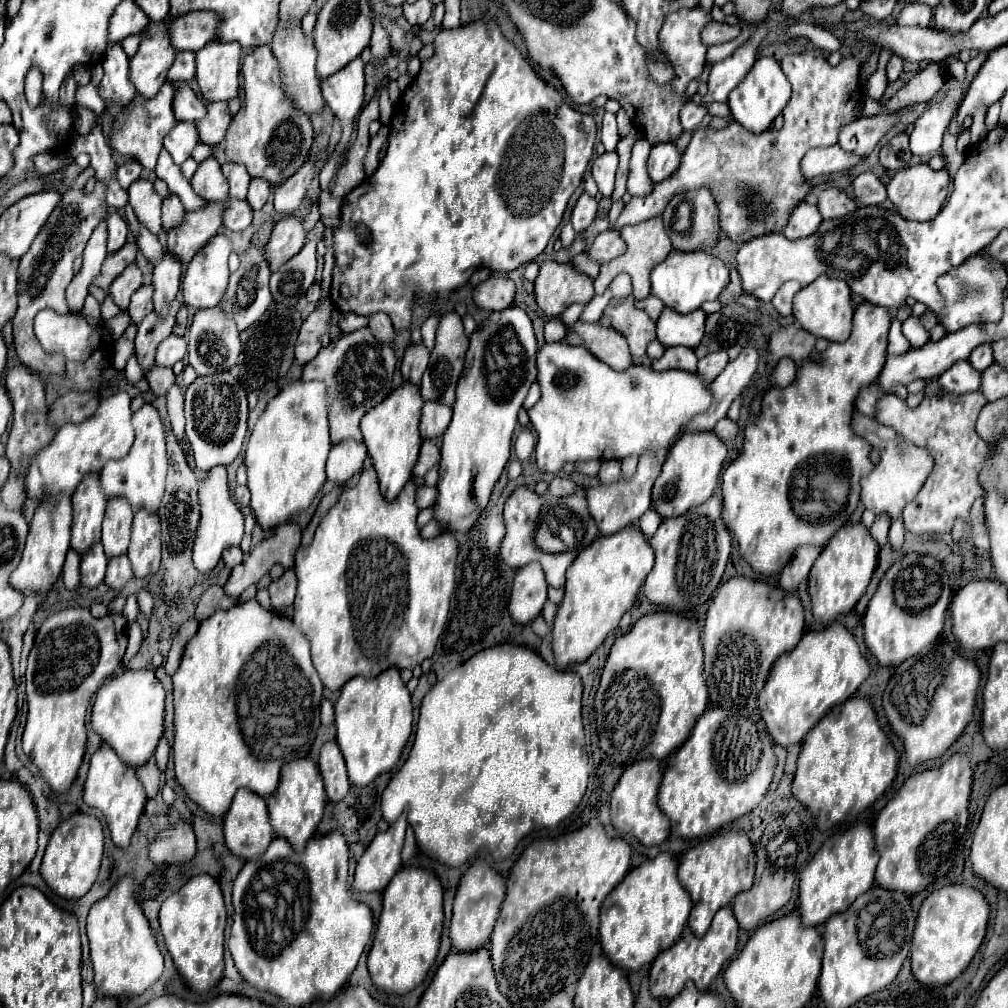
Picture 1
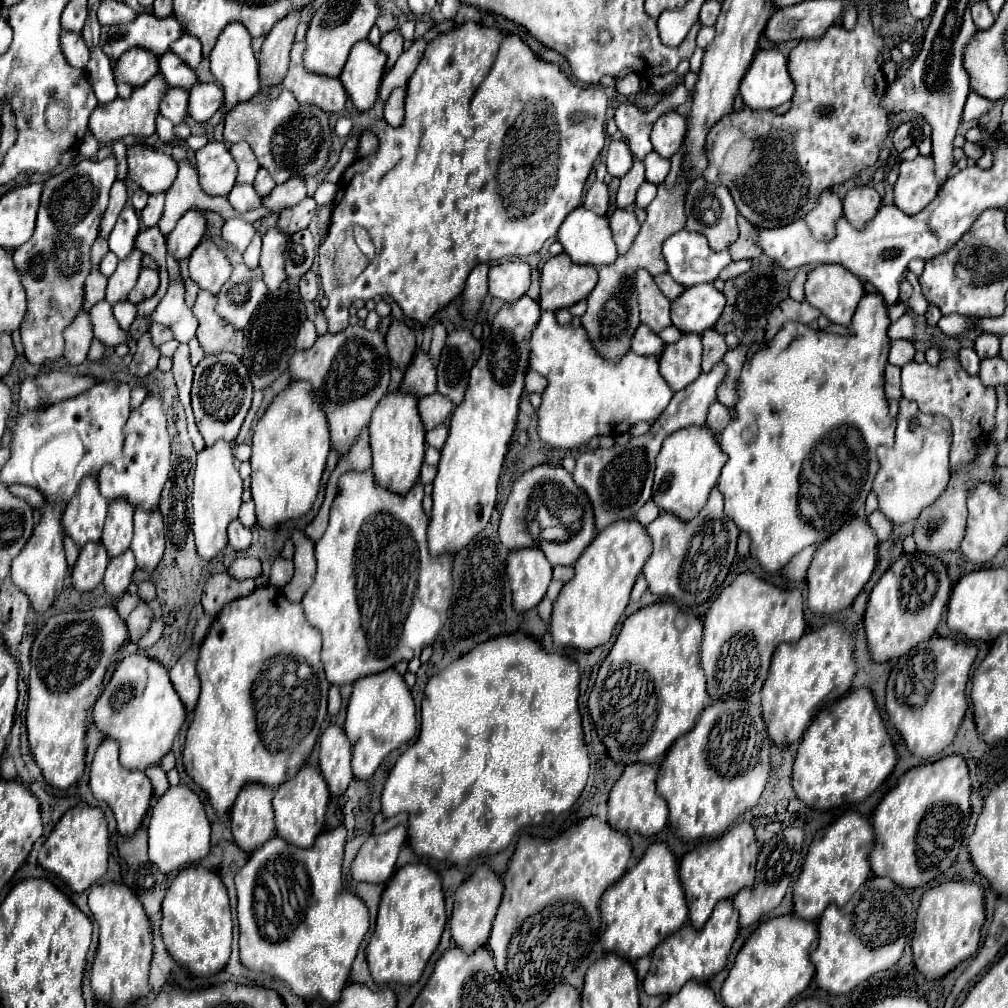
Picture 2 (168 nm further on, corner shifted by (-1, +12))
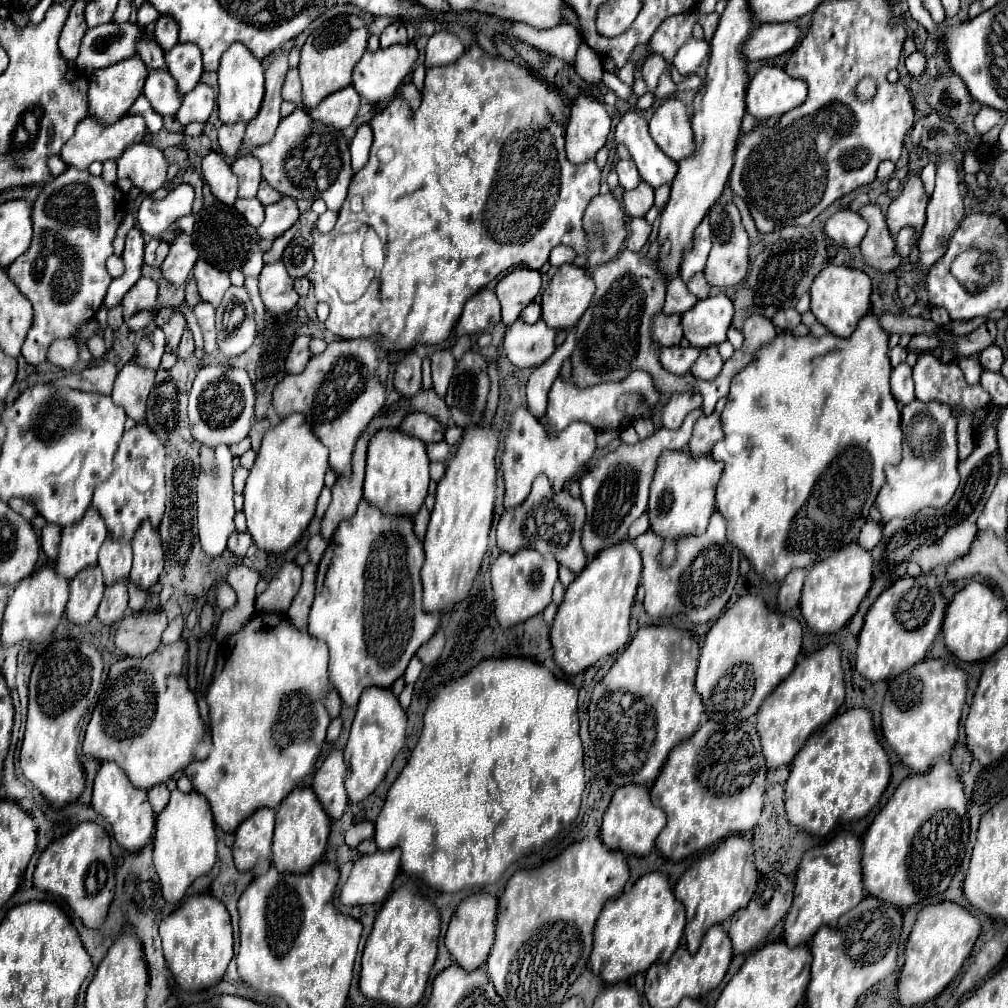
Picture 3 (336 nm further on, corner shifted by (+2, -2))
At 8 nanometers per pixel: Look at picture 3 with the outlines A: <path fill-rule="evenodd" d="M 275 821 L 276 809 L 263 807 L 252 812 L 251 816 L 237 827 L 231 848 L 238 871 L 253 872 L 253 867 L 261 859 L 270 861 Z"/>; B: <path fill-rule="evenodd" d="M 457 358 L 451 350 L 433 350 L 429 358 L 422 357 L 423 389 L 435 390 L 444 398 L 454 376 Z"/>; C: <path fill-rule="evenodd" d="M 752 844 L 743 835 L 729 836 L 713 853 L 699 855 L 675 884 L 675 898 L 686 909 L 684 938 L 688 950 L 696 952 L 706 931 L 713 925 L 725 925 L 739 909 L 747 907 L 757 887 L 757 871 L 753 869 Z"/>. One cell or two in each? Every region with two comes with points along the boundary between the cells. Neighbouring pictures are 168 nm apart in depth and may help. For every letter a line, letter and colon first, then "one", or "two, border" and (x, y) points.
A: one
B: two, border (429, 357), (431, 373), (433, 389)
C: one

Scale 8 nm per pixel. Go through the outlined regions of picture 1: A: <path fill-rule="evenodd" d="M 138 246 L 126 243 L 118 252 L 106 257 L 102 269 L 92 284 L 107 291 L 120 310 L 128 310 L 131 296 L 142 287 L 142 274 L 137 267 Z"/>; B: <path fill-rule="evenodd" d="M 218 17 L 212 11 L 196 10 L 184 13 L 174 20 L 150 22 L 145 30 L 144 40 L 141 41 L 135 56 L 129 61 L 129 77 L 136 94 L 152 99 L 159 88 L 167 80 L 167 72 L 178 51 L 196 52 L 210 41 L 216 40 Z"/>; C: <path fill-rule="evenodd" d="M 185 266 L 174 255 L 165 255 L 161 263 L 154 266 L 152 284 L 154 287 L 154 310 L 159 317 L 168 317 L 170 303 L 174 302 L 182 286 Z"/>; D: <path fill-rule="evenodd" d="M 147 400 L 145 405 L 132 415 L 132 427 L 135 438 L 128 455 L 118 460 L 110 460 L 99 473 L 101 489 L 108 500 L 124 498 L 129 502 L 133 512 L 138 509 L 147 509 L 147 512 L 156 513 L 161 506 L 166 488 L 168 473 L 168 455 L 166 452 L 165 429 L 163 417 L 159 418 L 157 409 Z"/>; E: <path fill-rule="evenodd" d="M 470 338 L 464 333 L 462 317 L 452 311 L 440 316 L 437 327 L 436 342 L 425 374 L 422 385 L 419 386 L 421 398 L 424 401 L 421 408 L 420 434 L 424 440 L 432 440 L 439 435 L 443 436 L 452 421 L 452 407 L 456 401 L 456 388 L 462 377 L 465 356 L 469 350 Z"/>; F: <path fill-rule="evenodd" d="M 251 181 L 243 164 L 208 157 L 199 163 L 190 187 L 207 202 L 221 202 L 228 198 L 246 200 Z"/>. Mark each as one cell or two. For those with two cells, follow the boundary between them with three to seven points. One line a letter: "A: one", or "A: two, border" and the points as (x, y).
A: two, border (134, 264), (130, 263), (110, 283), (107, 290), (108, 293)
B: two, border (165, 21), (170, 44), (177, 51)
C: one
D: one
E: two, border (424, 402), (426, 400), (441, 400), (451, 408)
F: two, border (221, 161), (220, 169), (228, 182), (229, 197)

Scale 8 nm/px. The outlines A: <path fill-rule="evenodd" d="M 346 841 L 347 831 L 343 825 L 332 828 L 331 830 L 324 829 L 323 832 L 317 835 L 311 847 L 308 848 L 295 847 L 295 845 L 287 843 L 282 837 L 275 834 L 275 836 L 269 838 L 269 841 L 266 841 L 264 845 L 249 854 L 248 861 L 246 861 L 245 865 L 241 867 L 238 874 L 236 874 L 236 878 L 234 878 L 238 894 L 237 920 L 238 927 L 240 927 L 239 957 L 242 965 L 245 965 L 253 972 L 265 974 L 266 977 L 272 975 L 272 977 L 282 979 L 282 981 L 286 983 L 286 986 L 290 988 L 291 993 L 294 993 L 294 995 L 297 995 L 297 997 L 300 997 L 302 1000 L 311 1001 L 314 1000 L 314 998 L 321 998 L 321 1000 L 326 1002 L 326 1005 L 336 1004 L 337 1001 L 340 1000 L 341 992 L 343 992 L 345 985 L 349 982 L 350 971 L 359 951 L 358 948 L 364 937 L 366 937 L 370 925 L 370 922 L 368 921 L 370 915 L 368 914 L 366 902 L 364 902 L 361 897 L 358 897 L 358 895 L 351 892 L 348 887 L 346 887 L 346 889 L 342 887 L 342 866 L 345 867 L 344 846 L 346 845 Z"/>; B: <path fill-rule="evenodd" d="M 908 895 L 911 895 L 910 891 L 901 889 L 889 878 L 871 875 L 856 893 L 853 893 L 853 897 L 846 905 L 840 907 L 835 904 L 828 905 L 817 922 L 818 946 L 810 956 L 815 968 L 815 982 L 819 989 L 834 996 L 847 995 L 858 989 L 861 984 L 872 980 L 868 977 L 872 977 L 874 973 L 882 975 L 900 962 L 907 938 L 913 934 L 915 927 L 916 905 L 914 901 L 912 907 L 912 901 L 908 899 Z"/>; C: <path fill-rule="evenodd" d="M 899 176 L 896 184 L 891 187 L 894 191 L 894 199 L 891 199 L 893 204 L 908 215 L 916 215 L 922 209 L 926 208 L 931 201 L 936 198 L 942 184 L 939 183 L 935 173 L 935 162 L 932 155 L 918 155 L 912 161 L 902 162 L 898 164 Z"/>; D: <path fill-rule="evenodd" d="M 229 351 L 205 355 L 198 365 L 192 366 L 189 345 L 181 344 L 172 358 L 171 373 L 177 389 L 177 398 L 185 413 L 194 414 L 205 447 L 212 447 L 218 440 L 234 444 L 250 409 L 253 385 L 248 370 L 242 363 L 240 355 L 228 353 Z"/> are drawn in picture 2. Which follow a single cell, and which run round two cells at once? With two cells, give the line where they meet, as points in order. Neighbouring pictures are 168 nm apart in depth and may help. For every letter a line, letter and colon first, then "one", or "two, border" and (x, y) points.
A: one
B: one
C: one
D: two, border (195, 366), (189, 392), (190, 407), (193, 412)

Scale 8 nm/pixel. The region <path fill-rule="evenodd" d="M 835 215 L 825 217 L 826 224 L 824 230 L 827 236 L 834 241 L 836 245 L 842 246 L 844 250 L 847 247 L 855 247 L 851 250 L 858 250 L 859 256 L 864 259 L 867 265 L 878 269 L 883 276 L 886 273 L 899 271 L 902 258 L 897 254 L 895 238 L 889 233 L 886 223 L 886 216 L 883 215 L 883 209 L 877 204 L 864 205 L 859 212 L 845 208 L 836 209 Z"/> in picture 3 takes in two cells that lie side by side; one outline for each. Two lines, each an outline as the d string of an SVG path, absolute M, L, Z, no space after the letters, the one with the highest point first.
M868 204L860 209L859 214L869 224L865 237L861 240L859 256L883 276L893 271L897 273L902 258L897 254L895 238L889 233L883 209L877 204Z
M845 208L844 210L836 209L835 215L825 217L826 224L824 230L827 236L834 241L836 245L842 246L844 250L847 247L855 247L851 250L859 250L861 240L865 237L869 224L859 212Z

